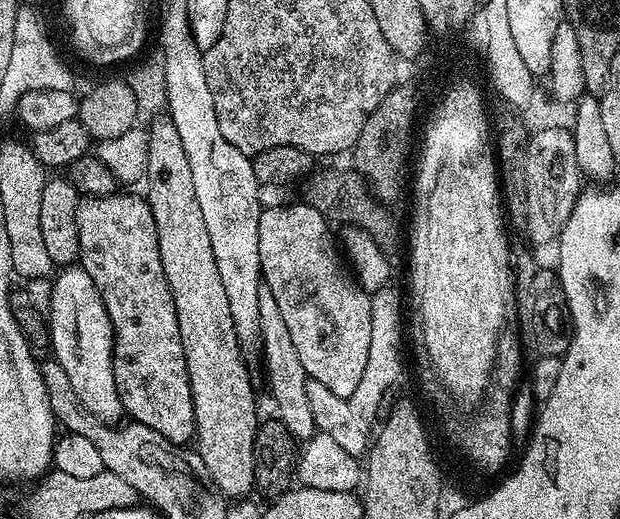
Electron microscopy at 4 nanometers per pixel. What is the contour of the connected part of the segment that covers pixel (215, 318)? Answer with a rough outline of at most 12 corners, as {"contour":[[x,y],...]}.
{"contour":[[174,122],[146,199],[174,298],[194,448],[221,497],[256,482],[256,392]]}

